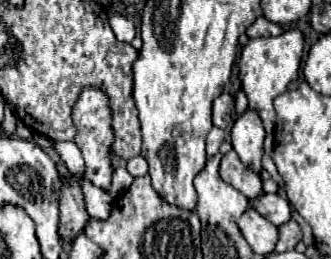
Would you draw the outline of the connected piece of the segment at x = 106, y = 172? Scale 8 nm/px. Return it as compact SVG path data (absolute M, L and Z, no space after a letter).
M86 86L78 100L74 102L74 108L72 108L72 122L74 122L74 128L76 128L76 136L74 136L74 142L76 146L80 148L82 152L82 158L84 158L84 176L90 178L90 182L102 190L108 190L110 188L110 182L112 182L112 162L110 162L110 156L112 156L112 144L114 144L114 128L112 128L112 108L110 108L110 98L106 96L106 92L98 86Z

